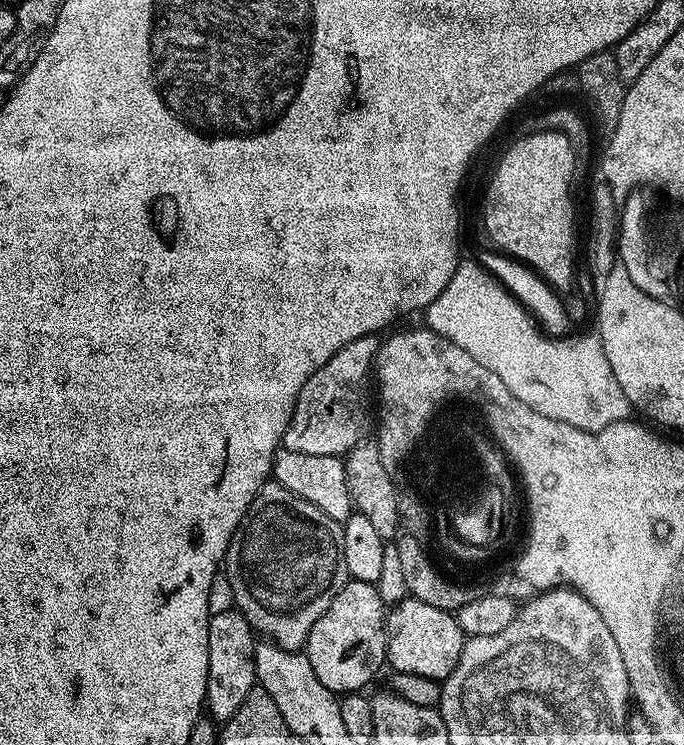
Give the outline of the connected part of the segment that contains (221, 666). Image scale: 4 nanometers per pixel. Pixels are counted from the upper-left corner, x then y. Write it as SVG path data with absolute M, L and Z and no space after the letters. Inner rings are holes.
M235 607L225 613L214 613L208 618L208 685L206 686L206 712L213 721L223 722L238 714L238 706L246 702L246 694L257 687L254 654L257 637L246 618Z

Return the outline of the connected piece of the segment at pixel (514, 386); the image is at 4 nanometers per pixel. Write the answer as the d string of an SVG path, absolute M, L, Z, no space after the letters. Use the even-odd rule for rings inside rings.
M465 259L458 265L454 278L446 282L446 290L442 290L442 294L430 302L426 309L427 316L427 327L442 339L454 342L454 346L462 346L462 350L466 350L474 362L482 362L486 370L494 370L494 374L506 382L506 390L510 390L518 402L530 406L530 410L538 410L538 414L546 418L566 422L587 432L601 432L606 426L629 419L628 399L626 394L622 394L622 386L618 386L618 378L614 378L610 370L610 362L606 362L606 350L602 350L599 335L568 334L553 339L542 331L531 312L475 259Z

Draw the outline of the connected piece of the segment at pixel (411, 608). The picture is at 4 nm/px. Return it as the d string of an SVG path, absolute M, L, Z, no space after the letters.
M405 598L387 613L386 631L388 634L388 651L386 660L397 672L406 674L422 674L422 678L434 678L443 681L458 666L458 658L462 658L465 634L458 626L455 615L446 610L438 610L438 606L430 606L421 600Z

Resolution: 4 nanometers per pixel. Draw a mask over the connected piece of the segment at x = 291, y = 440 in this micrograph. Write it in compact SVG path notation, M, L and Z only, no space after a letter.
M363 336L350 346L342 346L326 366L319 368L302 386L300 397L296 403L296 409L292 420L282 441L283 447L298 454L326 454L327 456L348 455L348 451L356 448L367 436L368 427L373 427L374 416L368 413L368 380L370 384L370 373L374 368L374 361L377 352L380 351L381 341L376 336Z

